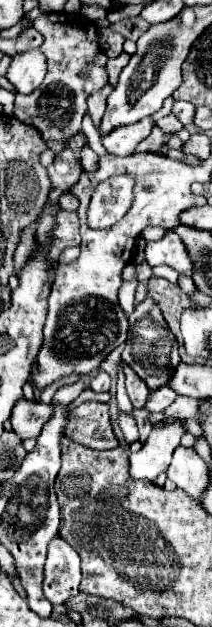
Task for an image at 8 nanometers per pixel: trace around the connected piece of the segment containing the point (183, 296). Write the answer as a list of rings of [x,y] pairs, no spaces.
[[[150,278],[148,280],[148,296],[160,304],[160,310],[168,322],[168,328],[178,338],[180,336],[180,312],[192,306],[192,300],[182,288],[166,278]]]

